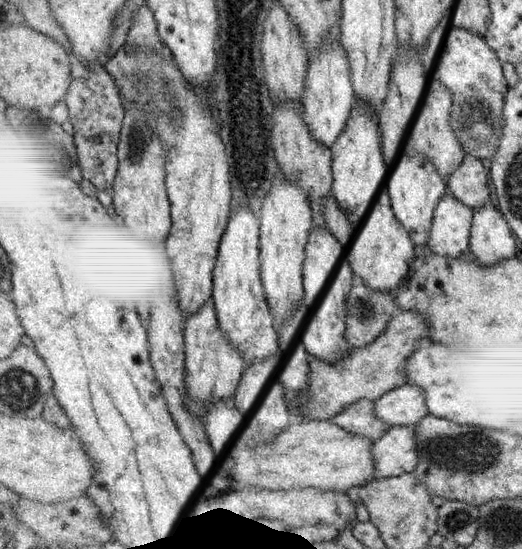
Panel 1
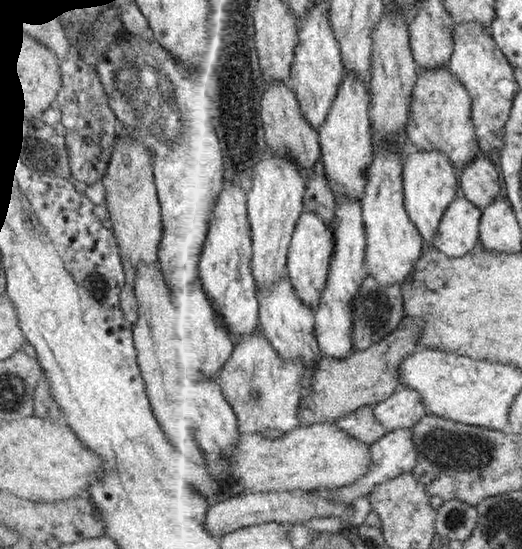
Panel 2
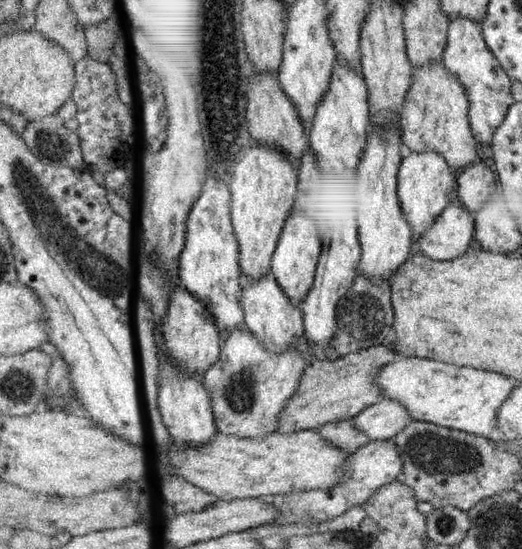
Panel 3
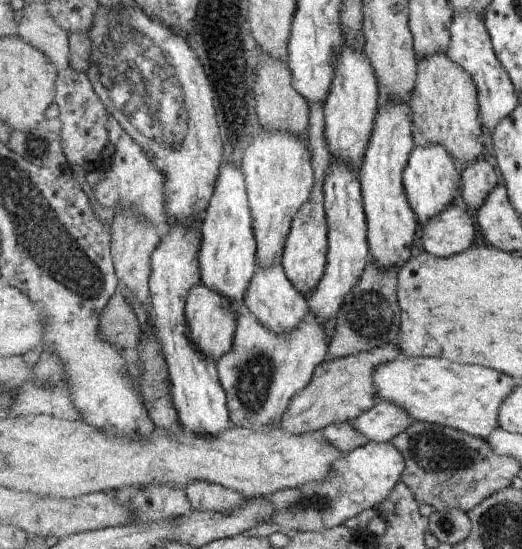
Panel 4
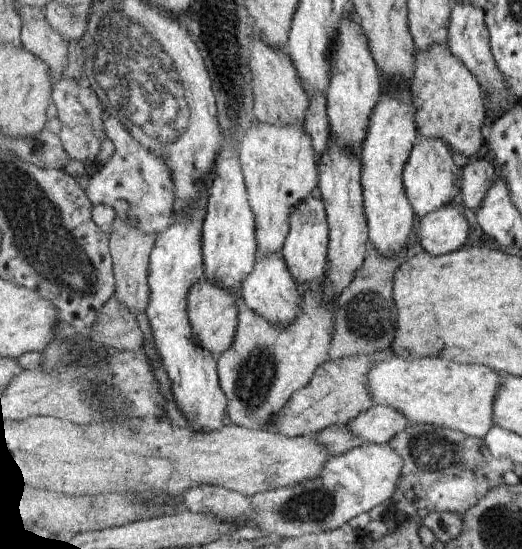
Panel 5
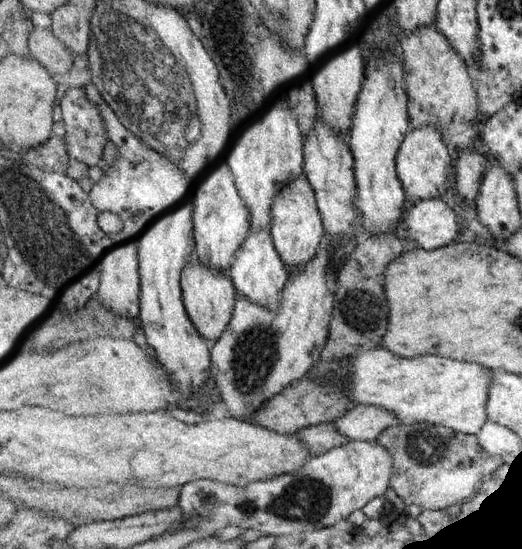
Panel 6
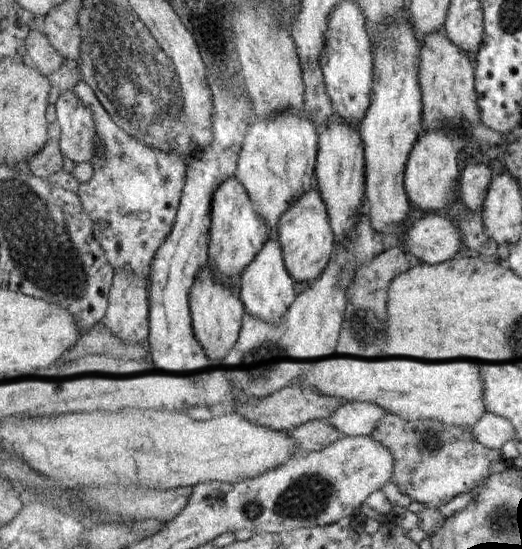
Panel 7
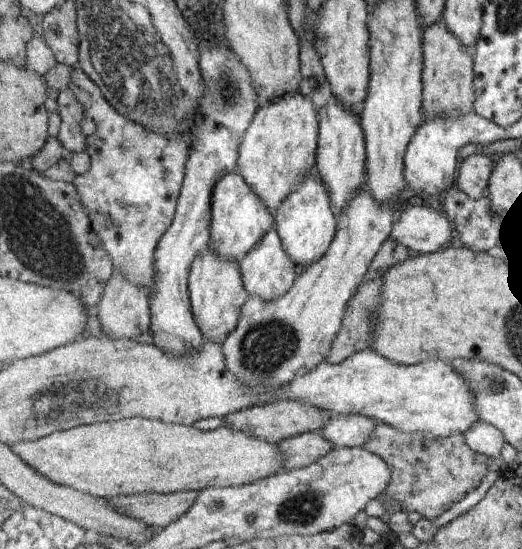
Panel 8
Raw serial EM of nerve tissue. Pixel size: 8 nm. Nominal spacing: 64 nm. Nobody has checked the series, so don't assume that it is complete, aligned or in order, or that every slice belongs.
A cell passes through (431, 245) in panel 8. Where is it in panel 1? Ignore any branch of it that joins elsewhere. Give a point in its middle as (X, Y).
(452, 230)

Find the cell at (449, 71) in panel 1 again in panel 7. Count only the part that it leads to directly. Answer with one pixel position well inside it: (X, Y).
(465, 26)

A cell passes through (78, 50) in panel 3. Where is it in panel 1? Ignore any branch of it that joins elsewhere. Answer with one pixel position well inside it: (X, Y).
(34, 4)

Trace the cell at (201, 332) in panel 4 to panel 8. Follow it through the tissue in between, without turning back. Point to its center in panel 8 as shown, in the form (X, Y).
(217, 291)

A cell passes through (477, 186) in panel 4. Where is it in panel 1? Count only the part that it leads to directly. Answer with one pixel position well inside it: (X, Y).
(470, 184)

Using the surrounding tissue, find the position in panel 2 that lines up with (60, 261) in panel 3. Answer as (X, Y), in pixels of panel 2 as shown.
(46, 267)

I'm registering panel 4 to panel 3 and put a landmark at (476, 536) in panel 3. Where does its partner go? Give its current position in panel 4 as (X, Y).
(480, 535)

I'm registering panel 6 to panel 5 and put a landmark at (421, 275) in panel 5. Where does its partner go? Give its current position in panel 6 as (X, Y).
(416, 270)

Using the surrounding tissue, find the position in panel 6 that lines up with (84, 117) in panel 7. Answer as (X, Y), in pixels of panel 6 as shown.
(91, 117)

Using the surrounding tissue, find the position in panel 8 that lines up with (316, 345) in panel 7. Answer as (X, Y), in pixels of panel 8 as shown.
(316, 334)

